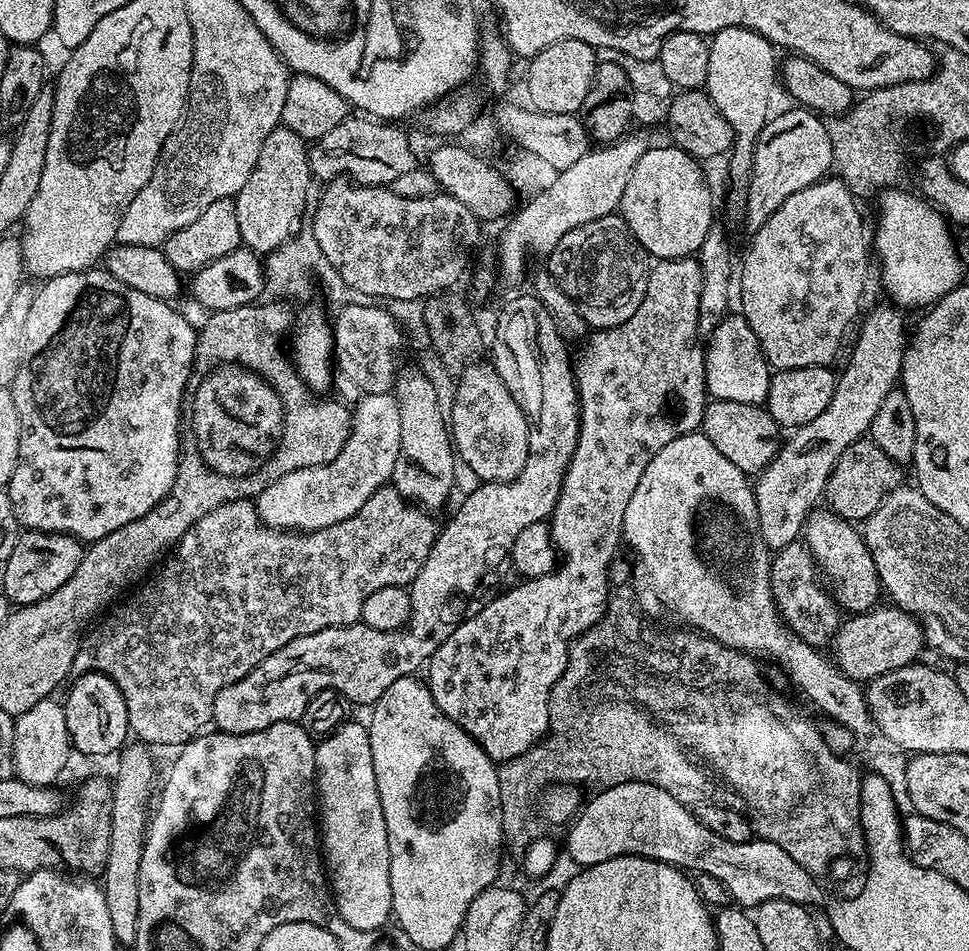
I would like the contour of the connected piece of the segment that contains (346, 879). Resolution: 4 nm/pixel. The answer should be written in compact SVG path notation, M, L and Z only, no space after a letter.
M345 722L316 744L316 790L318 793L318 840L322 845L322 861L326 869L336 909L354 930L376 932L392 916L390 894L390 842L386 834L386 818L378 798L378 782L374 782L374 758L370 754L368 729L363 723Z

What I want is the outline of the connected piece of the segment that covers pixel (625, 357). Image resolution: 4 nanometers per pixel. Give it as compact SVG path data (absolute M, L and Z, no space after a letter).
M687 256L686 258L678 258L677 260L656 260L651 265L648 274L648 285L646 286L646 294L642 298L642 306L638 306L638 310L634 310L634 314L630 314L630 318L626 318L626 322L622 322L622 326L614 326L613 328L601 328L599 330L589 331L586 339L579 345L580 349L575 349L574 352L574 375L576 378L576 397L580 399L580 433L578 434L578 446L574 446L574 454L570 458L570 466L566 470L564 475L564 481L562 482L562 490L558 494L558 502L554 506L552 515L550 517L550 535L552 537L552 545L556 547L558 553L558 560L555 569L550 574L545 576L533 576L525 579L523 582L516 582L509 592L504 592L501 596L493 595L488 601L488 605L482 610L478 610L478 614L474 614L474 618L469 620L463 620L461 624L456 625L454 634L450 634L450 638L446 638L446 642L442 642L442 646L438 646L438 650L434 650L434 654L429 658L426 665L426 683L430 694L434 698L434 702L438 706L438 710L442 710L442 714L446 718L450 718L450 722L457 724L462 730L466 730L466 734L470 738L474 738L478 742L478 746L482 746L482 750L486 750L486 754L491 760L497 762L503 762L506 760L513 760L518 758L522 754L526 754L529 750L536 746L540 740L543 740L548 735L550 729L548 726L548 719L550 718L550 698L552 697L552 687L556 685L562 678L562 674L566 670L568 665L568 647L572 645L574 640L577 640L586 630L590 630L597 622L604 617L604 613L608 611L610 607L610 601L608 601L608 567L612 564L612 559L616 556L616 551L622 548L622 537L624 534L624 519L626 518L626 506L630 506L630 498L634 498L634 490L638 490L638 482L642 478L642 474L646 470L646 466L650 466L650 458L654 458L654 454L658 454L658 450L662 450L662 446L667 446L669 442L674 442L674 438L684 436L687 432L694 432L700 428L700 423L704 417L704 405L706 403L706 389L704 386L704 348L696 341L696 336L701 335L700 323L698 322L698 298L702 294L702 270L700 269L699 259Z

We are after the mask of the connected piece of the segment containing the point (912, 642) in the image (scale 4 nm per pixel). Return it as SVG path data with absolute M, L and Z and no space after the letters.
M877 606L849 615L832 639L831 659L854 681L871 682L882 674L890 674L890 670L915 664L921 659L920 651L925 651L924 628L919 620L901 608L887 607Z

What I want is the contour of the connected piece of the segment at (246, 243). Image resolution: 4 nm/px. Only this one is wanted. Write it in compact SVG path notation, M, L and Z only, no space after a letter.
M283 126L270 130L266 142L246 186L234 197L238 214L238 230L243 247L257 254L271 254L292 239L302 227L300 219L308 204L308 150L309 145L294 130Z

